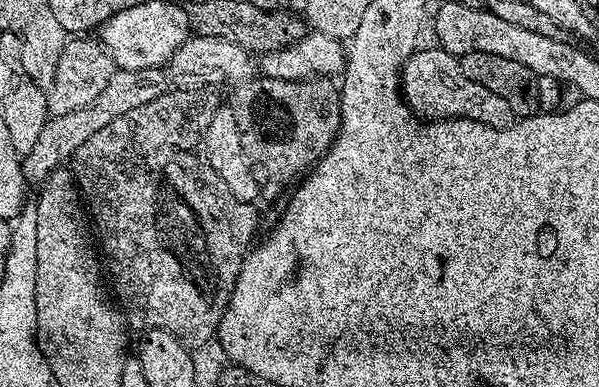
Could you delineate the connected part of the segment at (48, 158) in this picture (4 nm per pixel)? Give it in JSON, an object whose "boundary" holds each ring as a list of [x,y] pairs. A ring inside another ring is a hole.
{"boundary":[[[153,70],[117,74],[116,78],[109,83],[108,90],[96,99],[96,106],[92,110],[84,110],[79,114],[66,112],[66,116],[57,118],[49,117],[34,148],[30,148],[30,152],[23,155],[25,183],[44,183],[53,172],[61,169],[74,156],[74,152],[78,152],[78,148],[82,148],[82,144],[86,144],[86,140],[90,140],[90,136],[94,136],[94,132],[102,132],[102,128],[114,124],[116,115],[123,113],[124,110],[129,110],[140,102],[147,102],[150,98],[156,97],[161,86],[164,86],[163,78]]]}

